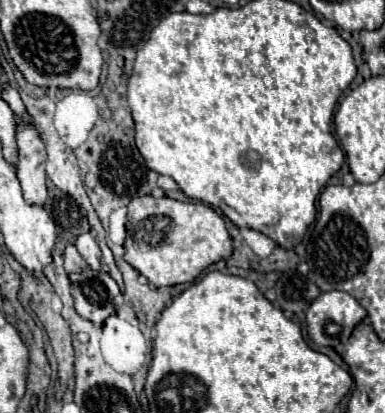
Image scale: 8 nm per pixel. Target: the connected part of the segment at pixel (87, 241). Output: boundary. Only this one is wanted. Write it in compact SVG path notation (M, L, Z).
M82 234L82 236L76 240L76 248L78 248L80 256L86 260L86 264L88 264L92 270L100 270L102 252L100 252L96 240L94 240L90 234Z

